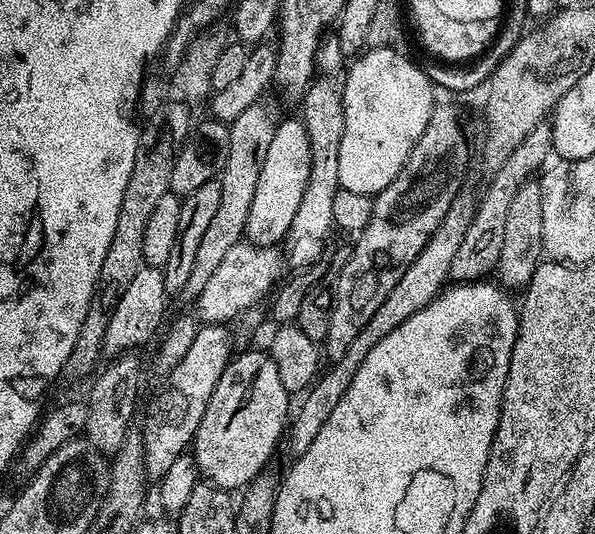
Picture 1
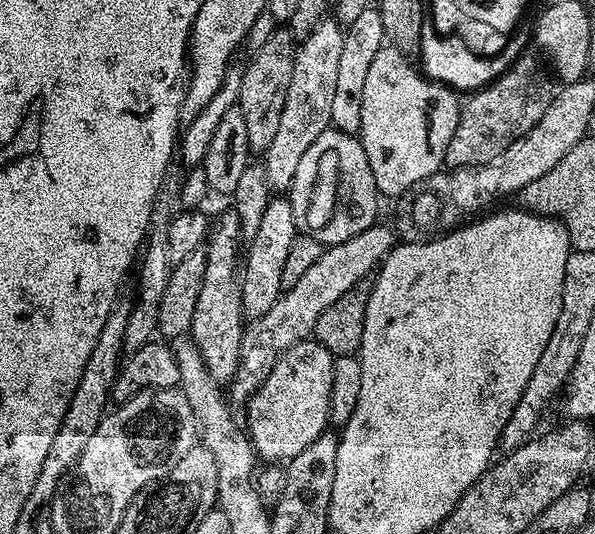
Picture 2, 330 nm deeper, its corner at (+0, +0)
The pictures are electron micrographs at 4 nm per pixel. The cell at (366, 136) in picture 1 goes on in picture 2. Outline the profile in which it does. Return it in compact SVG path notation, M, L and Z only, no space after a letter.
M386 46L378 50L374 63L370 65L362 94L362 126L358 139L365 148L366 158L369 159L374 182L381 197L399 198L409 188L414 188L418 182L430 178L430 174L445 167L444 152L450 146L450 138L454 138L454 130L460 121L462 100L456 96L459 95L448 85L425 78L421 69L396 48Z

